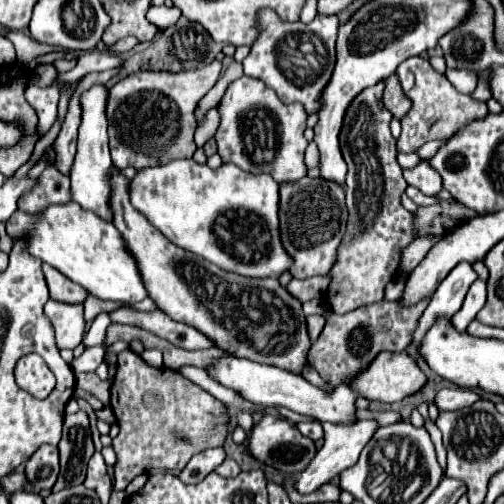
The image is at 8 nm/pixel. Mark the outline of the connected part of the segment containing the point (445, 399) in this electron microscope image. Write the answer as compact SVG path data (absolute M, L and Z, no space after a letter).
M443 388L437 396L435 396L435 406L439 412L451 412L451 410L461 410L465 406L471 406L473 402L477 402L481 396L475 394L473 390L465 390L465 388Z

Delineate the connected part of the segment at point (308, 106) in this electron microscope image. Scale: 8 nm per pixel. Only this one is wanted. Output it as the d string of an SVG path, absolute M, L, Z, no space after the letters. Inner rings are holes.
M273 12L263 18L263 28L257 42L251 46L249 56L243 60L247 76L263 80L277 92L281 102L301 102L307 112L317 112L319 94L329 82L335 66L335 40L339 20L337 16L317 14L313 22L281 22ZM299 52L299 54L297 54Z

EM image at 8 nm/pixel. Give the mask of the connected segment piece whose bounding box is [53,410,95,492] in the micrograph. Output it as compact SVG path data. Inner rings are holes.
M83 410L71 416L65 416L59 452L61 452L61 474L53 486L53 492L81 484L85 478L87 462L95 452L91 430L89 430L89 420Z

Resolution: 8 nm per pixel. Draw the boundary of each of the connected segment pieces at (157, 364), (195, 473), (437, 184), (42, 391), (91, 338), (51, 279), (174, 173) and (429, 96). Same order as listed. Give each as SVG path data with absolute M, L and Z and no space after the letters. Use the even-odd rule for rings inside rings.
M145 350L145 352L141 352L139 356L141 356L149 366L153 366L153 368L161 368L161 366L163 366L163 356L161 356L159 350Z
M207 448L191 458L191 462L183 468L179 478L187 484L197 484L201 482L209 472L213 472L221 462L225 460L225 450L223 448Z
M423 160L413 170L403 170L403 176L405 176L405 180L407 180L409 186L419 188L423 194L435 196L435 194L439 194L443 190L443 182L441 182L437 170L431 170L431 166L429 166L427 160Z
M27 354L15 366L15 382L31 396L47 398L55 386L55 376L39 354Z
M99 314L95 320L93 320L93 324L91 324L91 328L85 332L85 336L83 336L83 346L85 348L93 348L93 346L105 346L105 334L107 334L107 326L111 324L111 320L107 318L107 314Z
M43 264L43 274L45 274L49 294L53 300L65 302L65 304L83 304L87 300L89 292L83 286L71 282L67 276L59 274L53 266Z
M193 158L173 160L165 166L137 170L129 184L129 200L175 246L227 272L247 278L277 278L293 264L279 238L279 184L269 174L251 174L235 164L221 164L213 170L207 164L197 164Z
M421 56L407 58L399 70L397 76L401 80L405 96L411 98L413 106L409 114L401 120L403 132L397 140L399 152L415 152L419 146L423 146L429 140L447 140L451 134L455 134L457 126L463 126L463 122L471 122L475 118L483 118L487 114L487 104L471 98L469 94L461 94L455 90L455 86L447 80L445 74L437 72L429 60Z

